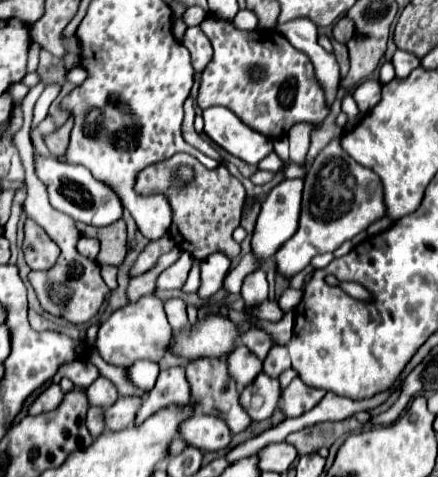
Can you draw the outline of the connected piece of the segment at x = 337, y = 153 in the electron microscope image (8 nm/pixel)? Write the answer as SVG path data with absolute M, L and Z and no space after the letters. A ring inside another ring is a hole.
M332 140L314 160L304 178L304 198L300 228L284 248L274 256L278 272L292 278L296 272L310 264L310 258L324 252L334 252L342 242L352 240L356 234L366 230L370 224L386 214L382 180L368 168L352 162L344 156L338 140ZM354 178L354 182L352 182Z

